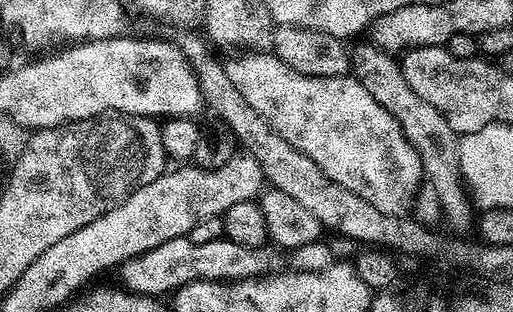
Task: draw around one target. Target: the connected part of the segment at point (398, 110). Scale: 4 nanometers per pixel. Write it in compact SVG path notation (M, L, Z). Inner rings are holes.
M372 42L366 44L352 45L351 48L351 72L352 75L383 106L396 120L403 130L403 134L417 149L421 155L421 166L424 177L432 186L435 186L436 193L441 203L441 211L444 219L453 228L470 227L469 208L471 209L469 193L461 179L461 167L457 157L458 133L453 127L431 106L431 102L423 102L411 86L407 86L407 78L403 74L398 57L392 52L385 52Z

